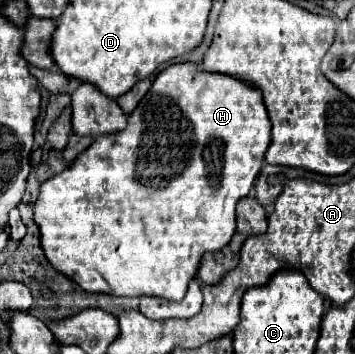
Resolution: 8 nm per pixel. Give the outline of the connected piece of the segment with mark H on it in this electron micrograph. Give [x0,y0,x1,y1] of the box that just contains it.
[34,63,270,301]

